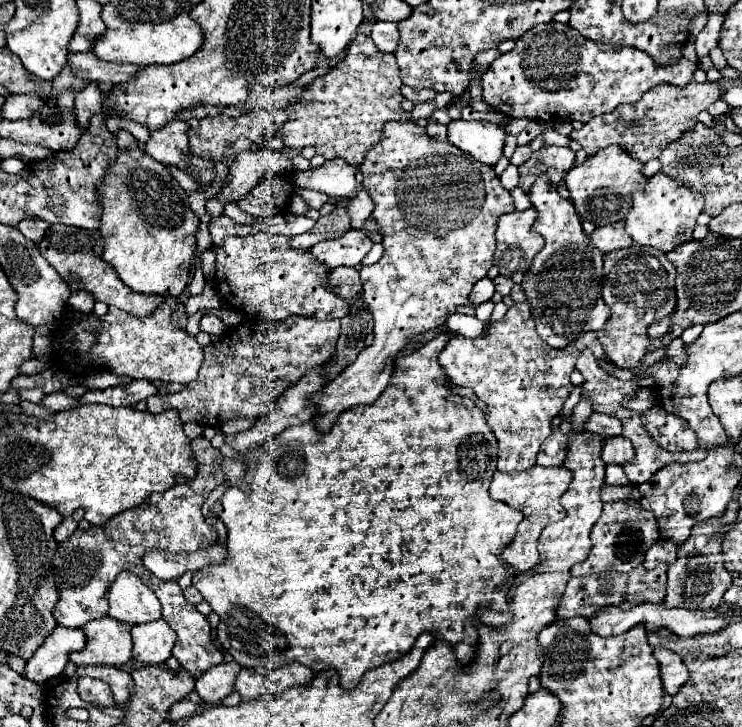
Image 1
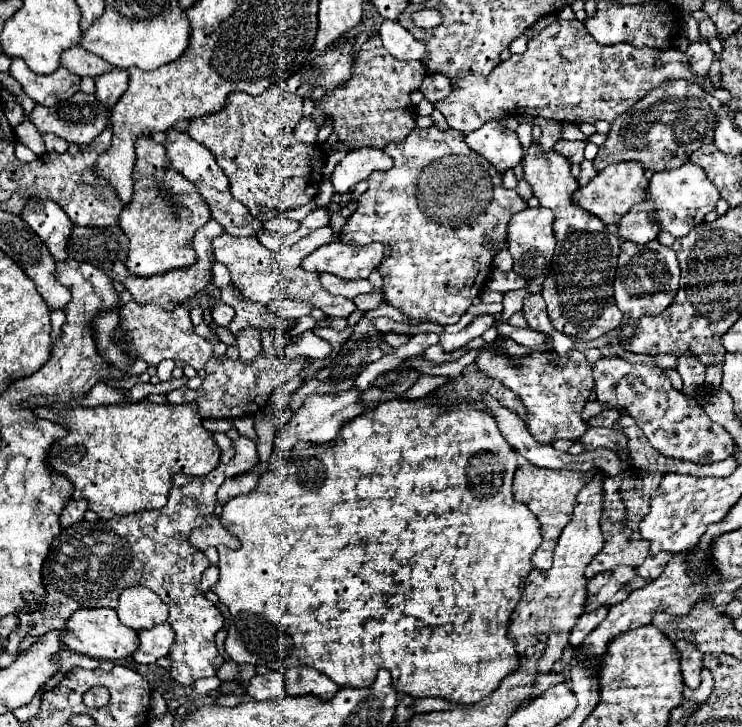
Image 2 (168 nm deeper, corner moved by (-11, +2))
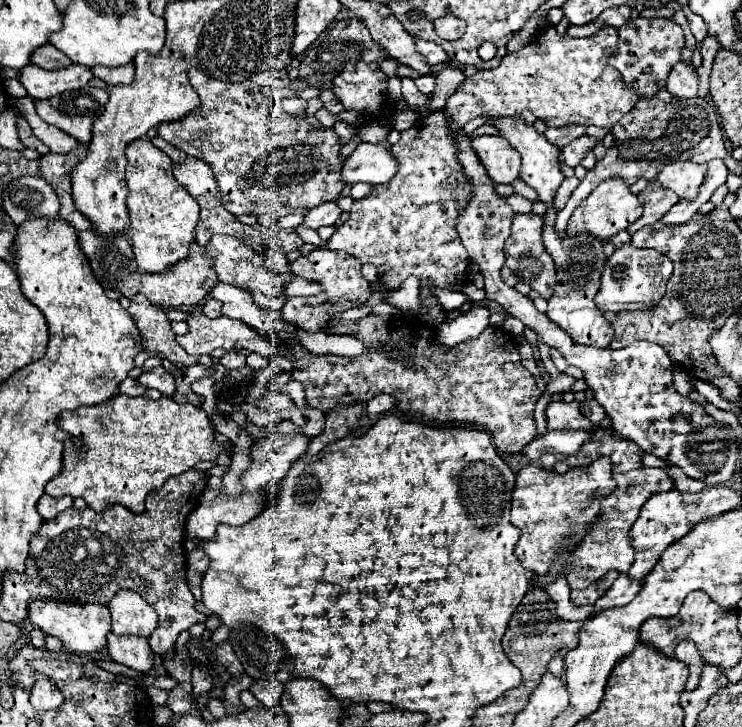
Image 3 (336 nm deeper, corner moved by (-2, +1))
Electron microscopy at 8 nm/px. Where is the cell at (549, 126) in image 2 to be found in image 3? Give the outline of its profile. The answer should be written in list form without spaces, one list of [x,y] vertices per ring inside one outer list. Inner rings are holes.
[[[567,125],[567,127],[547,127],[543,135],[545,135],[553,145],[557,145],[557,147],[561,149],[561,147],[565,147],[567,143],[575,141],[577,137],[581,137],[583,133],[585,133],[585,127],[583,127],[583,125]]]

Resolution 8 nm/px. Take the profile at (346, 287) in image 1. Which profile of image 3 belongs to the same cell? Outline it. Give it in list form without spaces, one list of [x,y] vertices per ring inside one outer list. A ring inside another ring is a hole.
[[[295,277],[287,287],[285,287],[285,293],[289,297],[297,297],[297,295],[303,295],[303,297],[309,297],[309,295],[319,295],[321,287],[317,283],[311,283],[309,279],[299,279]]]

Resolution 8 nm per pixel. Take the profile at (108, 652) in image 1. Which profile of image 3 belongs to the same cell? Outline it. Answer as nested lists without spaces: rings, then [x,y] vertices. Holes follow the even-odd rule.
[[[31,601],[29,619],[35,627],[61,639],[63,647],[75,655],[99,653],[105,649],[107,635],[111,633],[111,615],[105,605],[73,605],[73,603],[57,603],[57,601]]]

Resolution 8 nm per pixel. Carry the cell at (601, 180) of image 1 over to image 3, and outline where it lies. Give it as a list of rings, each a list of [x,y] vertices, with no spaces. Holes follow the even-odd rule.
[[[619,177],[615,179],[607,179],[603,183],[599,183],[589,195],[587,199],[581,201],[581,205],[573,211],[567,231],[569,235],[577,235],[577,233],[591,233],[595,237],[599,237],[601,241],[613,237],[615,233],[623,231],[629,223],[633,223],[635,219],[639,219],[643,215],[643,205],[639,203],[639,197],[629,189],[627,183],[623,183]]]

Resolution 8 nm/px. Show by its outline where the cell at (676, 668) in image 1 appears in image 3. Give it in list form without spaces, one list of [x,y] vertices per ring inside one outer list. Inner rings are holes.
[[[691,641],[679,643],[677,649],[675,649],[675,659],[683,661],[689,667],[689,679],[687,679],[685,689],[693,691],[697,687],[697,683],[699,683],[699,675],[701,675],[701,669],[705,665],[699,651],[697,651],[697,647],[695,647],[695,643],[691,643]]]

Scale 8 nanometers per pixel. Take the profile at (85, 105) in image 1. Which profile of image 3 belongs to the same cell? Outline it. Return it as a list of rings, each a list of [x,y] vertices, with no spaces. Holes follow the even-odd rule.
[[[131,63],[123,65],[123,67],[95,67],[91,69],[95,77],[99,77],[101,81],[105,81],[109,87],[115,87],[115,85],[129,85],[133,81],[133,75],[135,75],[135,69]]]

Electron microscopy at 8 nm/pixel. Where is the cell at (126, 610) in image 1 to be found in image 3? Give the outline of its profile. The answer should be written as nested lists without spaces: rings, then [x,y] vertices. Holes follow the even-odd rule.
[[[117,591],[115,597],[109,603],[109,611],[111,611],[111,631],[115,635],[145,635],[149,637],[153,633],[153,629],[157,627],[157,615],[155,609],[141,597],[137,595],[137,591]]]

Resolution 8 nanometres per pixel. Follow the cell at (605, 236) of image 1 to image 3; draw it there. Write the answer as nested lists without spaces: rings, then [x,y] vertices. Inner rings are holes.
[[[649,181],[647,189],[639,193],[639,199],[641,199],[645,211],[643,211],[643,215],[635,223],[631,223],[631,227],[627,227],[627,231],[631,235],[635,231],[639,231],[641,227],[653,225],[655,221],[659,221],[671,209],[671,205],[675,205],[679,201],[669,189],[663,189],[657,181]]]

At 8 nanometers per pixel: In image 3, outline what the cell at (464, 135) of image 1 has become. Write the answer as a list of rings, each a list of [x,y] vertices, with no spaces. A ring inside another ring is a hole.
[[[479,135],[469,137],[469,143],[493,183],[511,183],[517,179],[521,157],[503,137]]]

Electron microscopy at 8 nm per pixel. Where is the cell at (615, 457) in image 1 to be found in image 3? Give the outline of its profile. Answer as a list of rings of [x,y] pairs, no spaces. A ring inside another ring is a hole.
[[[547,431],[543,437],[537,437],[529,445],[525,445],[523,453],[533,461],[543,453],[575,455],[575,451],[579,451],[579,447],[589,439],[589,431]]]

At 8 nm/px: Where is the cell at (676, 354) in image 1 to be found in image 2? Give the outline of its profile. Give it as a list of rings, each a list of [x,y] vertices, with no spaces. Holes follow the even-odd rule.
[[[682,354],[678,358],[678,374],[684,380],[684,394],[696,396],[696,392],[704,386],[704,364],[696,358],[688,358],[688,354]]]

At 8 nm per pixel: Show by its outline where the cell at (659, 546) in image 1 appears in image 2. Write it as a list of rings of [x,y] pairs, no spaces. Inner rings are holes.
[[[668,552],[656,554],[656,556],[648,556],[648,558],[644,560],[644,564],[636,568],[638,576],[642,576],[644,580],[656,580],[656,578],[662,574],[662,570],[666,568],[666,564],[670,562],[672,556],[674,556],[674,554],[668,554]]]

